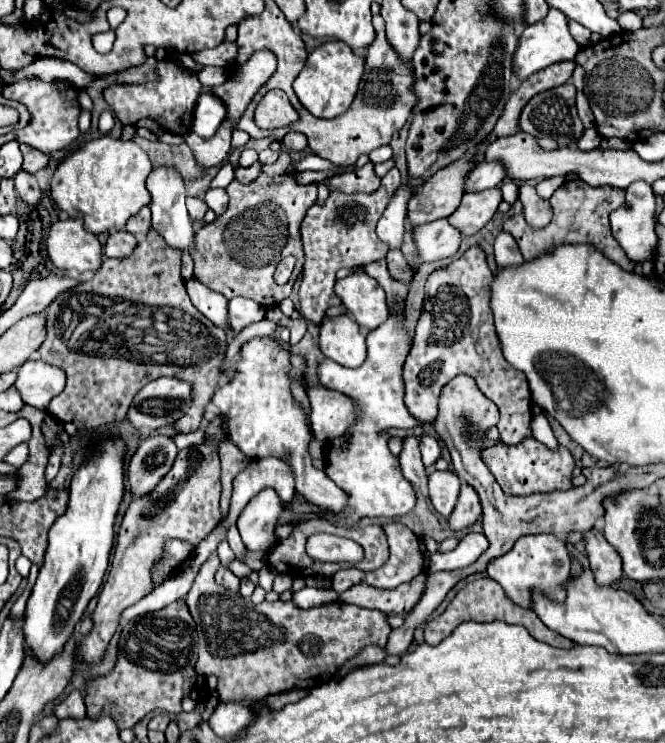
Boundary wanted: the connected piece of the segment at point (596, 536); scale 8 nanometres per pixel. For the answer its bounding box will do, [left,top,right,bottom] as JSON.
[585,528,623,586]

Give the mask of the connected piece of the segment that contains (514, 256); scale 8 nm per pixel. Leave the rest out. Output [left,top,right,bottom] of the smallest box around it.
[495,232,525,268]

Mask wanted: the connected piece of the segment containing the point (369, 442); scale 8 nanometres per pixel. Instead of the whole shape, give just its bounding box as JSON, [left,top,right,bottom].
[319,308,419,526]

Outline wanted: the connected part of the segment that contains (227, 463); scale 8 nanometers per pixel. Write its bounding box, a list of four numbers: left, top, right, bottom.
[219,440,249,519]

